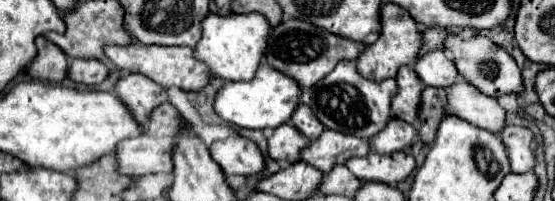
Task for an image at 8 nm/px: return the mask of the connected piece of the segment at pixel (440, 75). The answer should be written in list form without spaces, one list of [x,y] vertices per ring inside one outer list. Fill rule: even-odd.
[[[435,50],[419,56],[413,70],[423,80],[423,84],[439,86],[439,88],[447,88],[449,84],[455,82],[455,76],[457,76],[457,70],[453,68],[451,58],[443,50]]]

